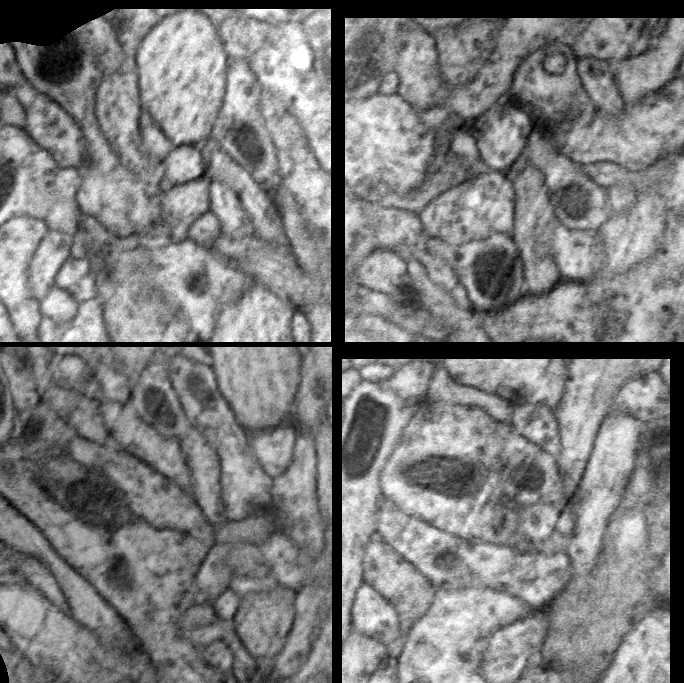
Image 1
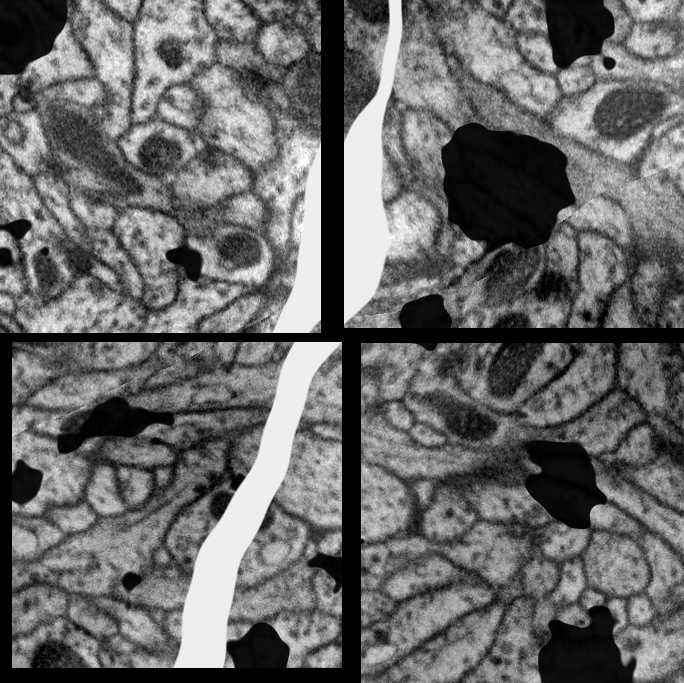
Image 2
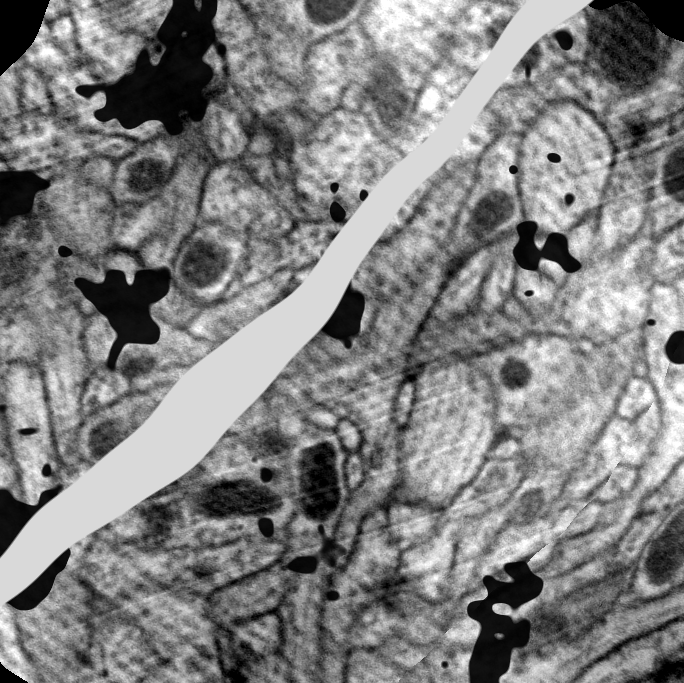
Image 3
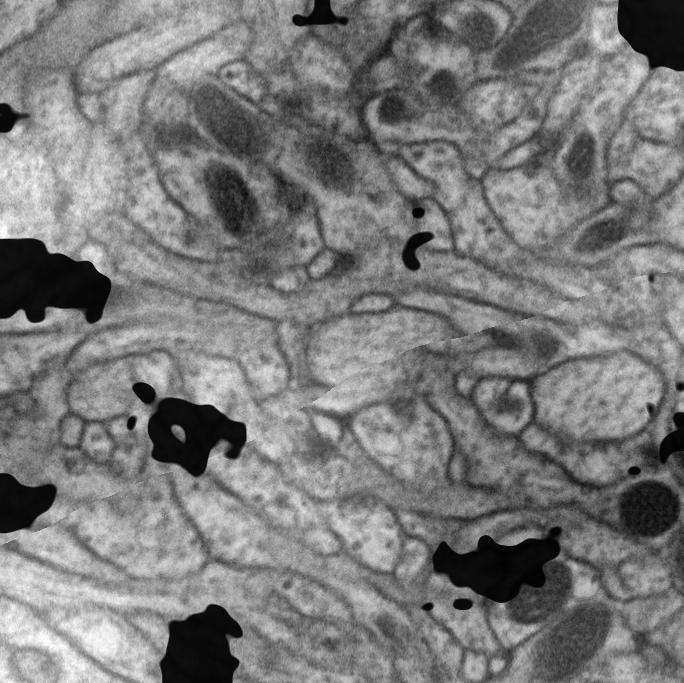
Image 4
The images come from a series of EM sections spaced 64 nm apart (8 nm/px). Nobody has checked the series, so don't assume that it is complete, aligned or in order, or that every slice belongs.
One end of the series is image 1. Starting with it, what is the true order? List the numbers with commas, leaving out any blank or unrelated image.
1, 3, 2, 4

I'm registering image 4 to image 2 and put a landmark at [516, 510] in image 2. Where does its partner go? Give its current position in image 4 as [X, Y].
[199, 345]

